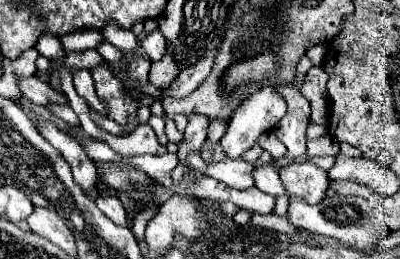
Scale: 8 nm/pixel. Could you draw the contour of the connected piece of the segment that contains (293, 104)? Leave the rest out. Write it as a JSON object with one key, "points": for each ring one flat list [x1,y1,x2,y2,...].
{"points":[[296,75,290,85,282,85,280,93,288,99,288,113,276,127,276,137,286,145,288,153,284,155,290,161,302,159,306,155,306,125,310,123,310,103,300,95,300,85,304,75]]}

